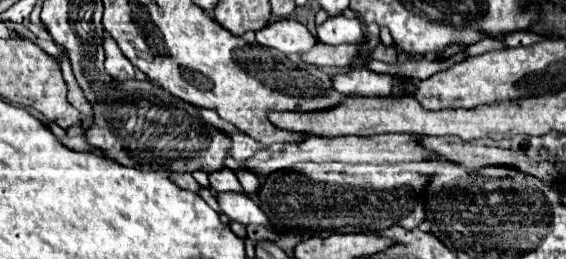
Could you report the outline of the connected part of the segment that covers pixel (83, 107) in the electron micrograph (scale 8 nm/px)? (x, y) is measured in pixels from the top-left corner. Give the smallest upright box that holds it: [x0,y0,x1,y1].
[59,59,93,117]

